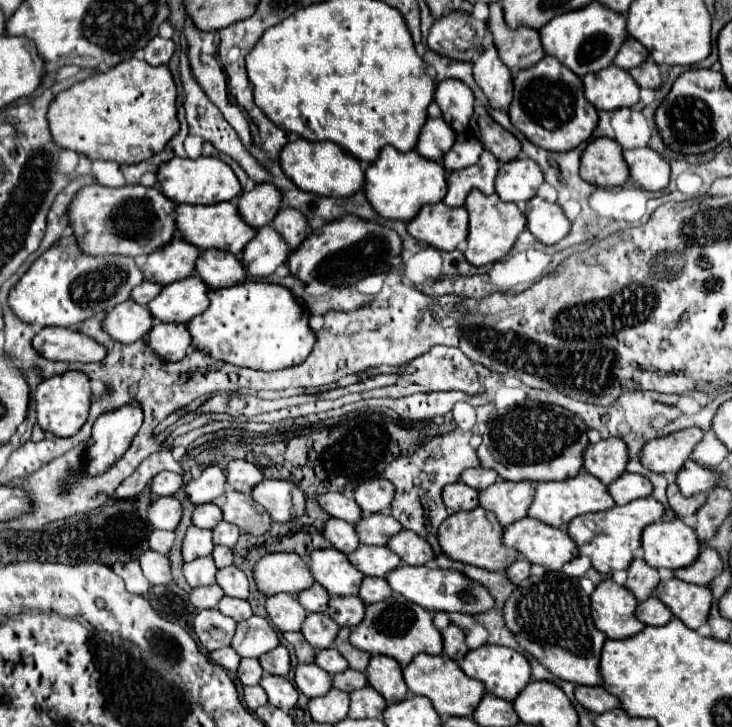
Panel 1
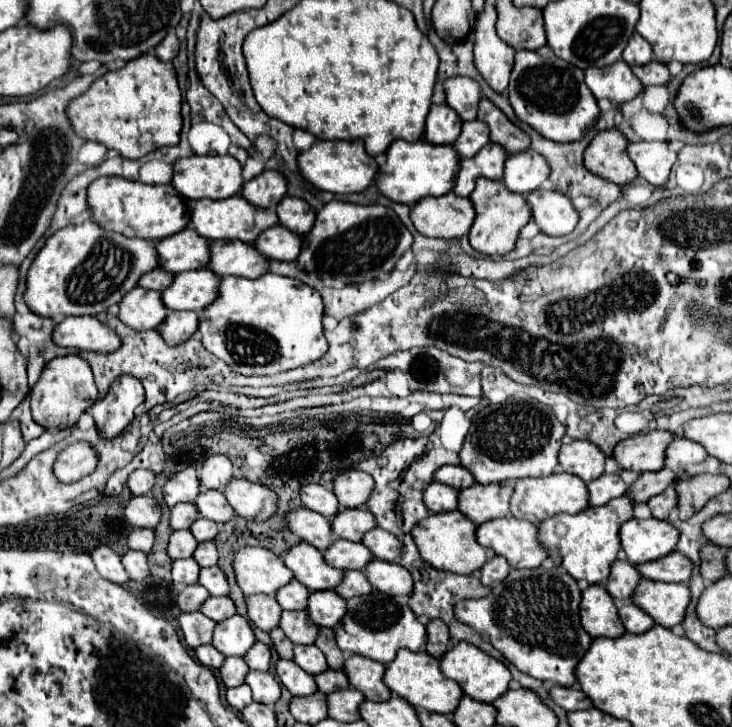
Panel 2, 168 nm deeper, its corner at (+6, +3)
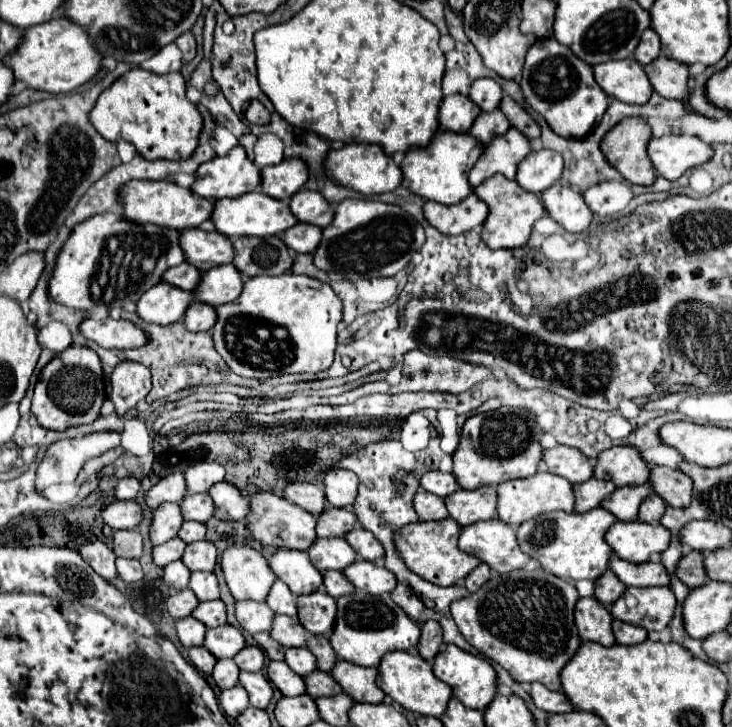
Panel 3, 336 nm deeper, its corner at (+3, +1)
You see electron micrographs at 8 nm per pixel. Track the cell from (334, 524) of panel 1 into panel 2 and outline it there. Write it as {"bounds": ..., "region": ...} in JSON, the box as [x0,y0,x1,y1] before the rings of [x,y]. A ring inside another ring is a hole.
{"bounds":[284,507,334,551],"region":[[[306,507],[288,511],[284,515],[284,527],[294,533],[296,537],[300,537],[302,541],[314,545],[316,549],[324,551],[326,547],[332,545],[334,541],[334,533],[332,533],[332,525],[326,517],[322,517],[320,513],[314,513]]]}

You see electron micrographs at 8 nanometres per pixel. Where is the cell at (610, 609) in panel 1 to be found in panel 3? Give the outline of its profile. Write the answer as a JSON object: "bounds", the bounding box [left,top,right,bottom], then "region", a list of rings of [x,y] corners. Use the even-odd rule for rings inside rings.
{"bounds":[575,597,615,647],"region":[[[581,597],[575,605],[575,627],[581,635],[581,641],[595,641],[611,647],[615,635],[611,629],[613,617],[611,611],[593,597]]]}

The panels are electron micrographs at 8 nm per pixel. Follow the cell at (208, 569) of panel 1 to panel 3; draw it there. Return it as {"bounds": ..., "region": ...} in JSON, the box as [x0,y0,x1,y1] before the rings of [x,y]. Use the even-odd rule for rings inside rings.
{"bounds":[163,561,191,589],"region":[[[173,561],[165,567],[165,573],[163,573],[163,581],[165,585],[169,585],[171,589],[185,589],[187,583],[189,583],[189,577],[191,577],[191,569],[185,567],[183,561]]]}

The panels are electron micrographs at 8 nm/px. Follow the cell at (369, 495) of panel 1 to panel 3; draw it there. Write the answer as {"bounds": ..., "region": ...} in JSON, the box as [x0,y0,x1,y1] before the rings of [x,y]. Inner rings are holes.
{"bounds":[325,467,359,507],"region":[[[335,467],[325,475],[325,487],[327,487],[325,489],[327,501],[333,507],[351,507],[357,497],[359,479],[353,471]]]}

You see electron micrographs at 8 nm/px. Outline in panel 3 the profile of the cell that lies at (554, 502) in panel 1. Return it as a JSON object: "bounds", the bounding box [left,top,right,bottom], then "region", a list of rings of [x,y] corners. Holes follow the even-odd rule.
{"bounds":[497,473,575,527],"region":[[[537,473],[533,477],[525,477],[525,479],[511,479],[505,481],[497,487],[497,515],[501,521],[511,523],[511,527],[519,527],[521,523],[543,515],[547,511],[565,511],[565,513],[573,513],[575,511],[575,493],[573,493],[573,485],[559,475],[553,473]]]}

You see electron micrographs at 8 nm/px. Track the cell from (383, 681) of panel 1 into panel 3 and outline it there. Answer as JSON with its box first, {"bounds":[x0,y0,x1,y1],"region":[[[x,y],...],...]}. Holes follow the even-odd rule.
{"bounds":[331,659,385,703],"region":[[[339,659],[331,671],[331,675],[341,683],[343,691],[351,695],[357,703],[381,703],[385,693],[377,687],[377,669],[361,667],[349,661]]]}

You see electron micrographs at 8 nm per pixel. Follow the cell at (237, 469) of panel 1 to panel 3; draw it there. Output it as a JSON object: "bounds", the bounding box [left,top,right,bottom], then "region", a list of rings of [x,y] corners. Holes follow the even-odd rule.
{"bounds":[185,463,225,493],"region":[[[197,463],[185,471],[189,493],[207,493],[211,485],[225,479],[225,467],[219,463]]]}

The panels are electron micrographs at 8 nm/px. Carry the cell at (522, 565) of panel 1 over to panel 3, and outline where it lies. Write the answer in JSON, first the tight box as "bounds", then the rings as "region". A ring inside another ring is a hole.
{"bounds":[465,563,491,593],"region":[[[481,563],[481,565],[477,565],[477,567],[467,575],[465,587],[467,587],[467,591],[473,593],[473,591],[477,591],[481,585],[485,585],[489,579],[491,579],[491,567],[485,565],[485,563]]]}

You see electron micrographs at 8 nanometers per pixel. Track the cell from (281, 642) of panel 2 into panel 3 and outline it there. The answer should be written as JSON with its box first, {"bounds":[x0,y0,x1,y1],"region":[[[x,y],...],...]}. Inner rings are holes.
{"bounds":[253,633,285,661],"region":[[[259,633],[259,635],[253,635],[253,637],[259,643],[259,647],[269,655],[269,659],[273,659],[273,661],[285,659],[285,647],[281,647],[275,639],[271,639],[269,633]]]}

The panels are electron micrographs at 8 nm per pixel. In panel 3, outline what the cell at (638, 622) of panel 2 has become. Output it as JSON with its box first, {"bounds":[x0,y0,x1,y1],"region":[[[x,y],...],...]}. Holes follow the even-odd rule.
{"bounds":[613,621,647,645],"region":[[[613,621],[613,633],[617,637],[617,643],[621,645],[635,645],[647,639],[647,631],[643,627],[635,627],[631,623],[621,623],[621,621]]]}

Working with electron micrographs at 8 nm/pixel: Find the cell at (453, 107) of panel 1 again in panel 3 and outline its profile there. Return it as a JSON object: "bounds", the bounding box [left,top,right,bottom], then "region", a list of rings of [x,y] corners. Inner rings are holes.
{"bounds":[469,79,501,111],"region":[[[475,79],[469,89],[469,99],[473,99],[475,105],[481,107],[481,111],[493,111],[497,109],[501,101],[501,87],[493,79]]]}

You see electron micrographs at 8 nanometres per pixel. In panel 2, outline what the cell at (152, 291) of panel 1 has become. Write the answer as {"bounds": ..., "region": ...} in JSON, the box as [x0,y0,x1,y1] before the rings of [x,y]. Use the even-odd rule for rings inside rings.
{"bounds":[138,269,174,291],"region":[[[154,269],[154,271],[146,273],[146,275],[140,279],[138,285],[144,287],[144,289],[162,291],[162,289],[166,289],[172,281],[174,281],[174,273],[162,273],[162,269]]]}

